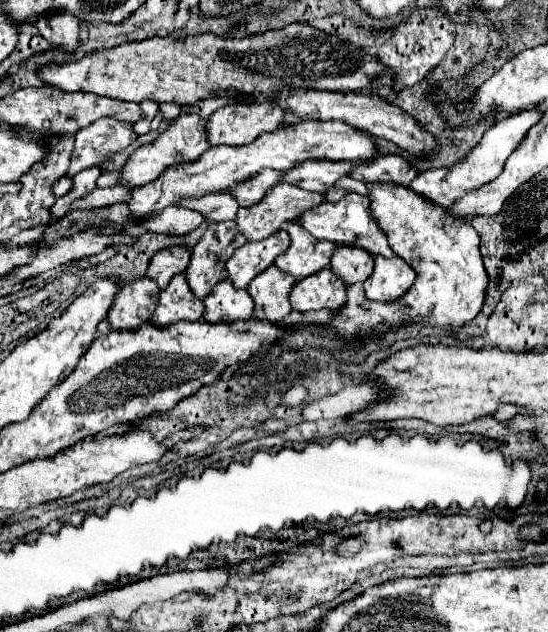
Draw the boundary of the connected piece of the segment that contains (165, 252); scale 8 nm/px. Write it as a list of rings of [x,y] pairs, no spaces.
[[[168,247],[158,251],[146,271],[146,277],[156,281],[160,289],[164,289],[170,279],[178,273],[184,273],[190,263],[190,251],[184,247]]]

